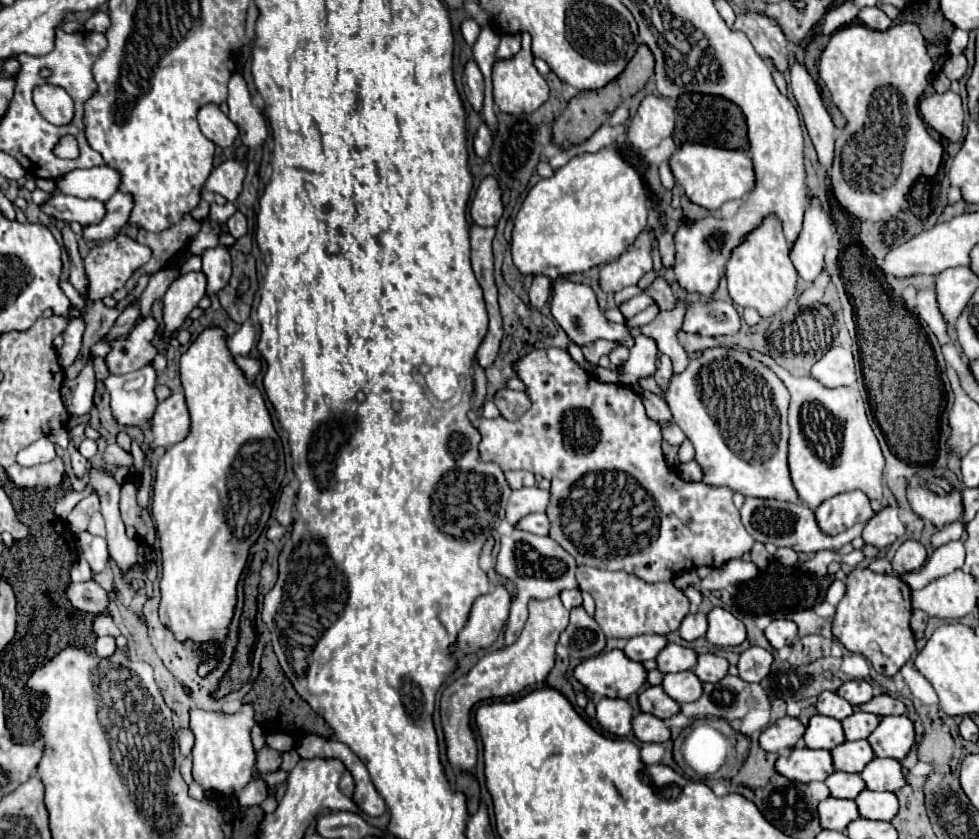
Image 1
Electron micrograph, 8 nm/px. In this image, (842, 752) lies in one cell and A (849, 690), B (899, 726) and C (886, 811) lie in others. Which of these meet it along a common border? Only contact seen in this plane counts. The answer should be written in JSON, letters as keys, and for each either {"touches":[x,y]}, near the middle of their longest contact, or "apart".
{"A":"apart","B":{"touches":[871,748]},"C":"apart"}

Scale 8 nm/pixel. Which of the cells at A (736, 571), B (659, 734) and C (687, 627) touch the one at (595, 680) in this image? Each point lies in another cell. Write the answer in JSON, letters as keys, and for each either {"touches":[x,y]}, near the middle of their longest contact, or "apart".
{"A":"apart","B":"apart","C":"apart"}

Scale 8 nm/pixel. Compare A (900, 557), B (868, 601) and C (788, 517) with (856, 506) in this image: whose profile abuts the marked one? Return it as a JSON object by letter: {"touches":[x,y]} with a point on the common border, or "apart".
{"A":"apart","B":"apart","C":{"touches":[835,534]}}

